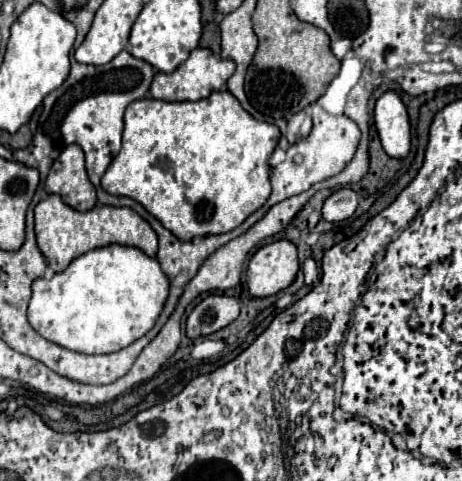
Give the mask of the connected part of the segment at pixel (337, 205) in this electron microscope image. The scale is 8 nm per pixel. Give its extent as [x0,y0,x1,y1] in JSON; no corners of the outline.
[322,187,358,223]

